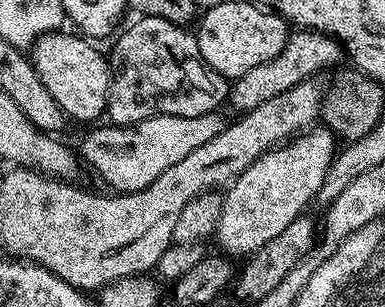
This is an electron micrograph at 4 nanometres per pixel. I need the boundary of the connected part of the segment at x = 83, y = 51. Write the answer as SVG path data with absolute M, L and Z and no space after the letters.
M66 30L49 32L35 41L28 55L40 82L48 86L48 94L56 98L60 110L64 110L71 121L94 120L106 111L106 99L110 93L110 62L94 45L97 43L81 35L73 35L69 36Z

